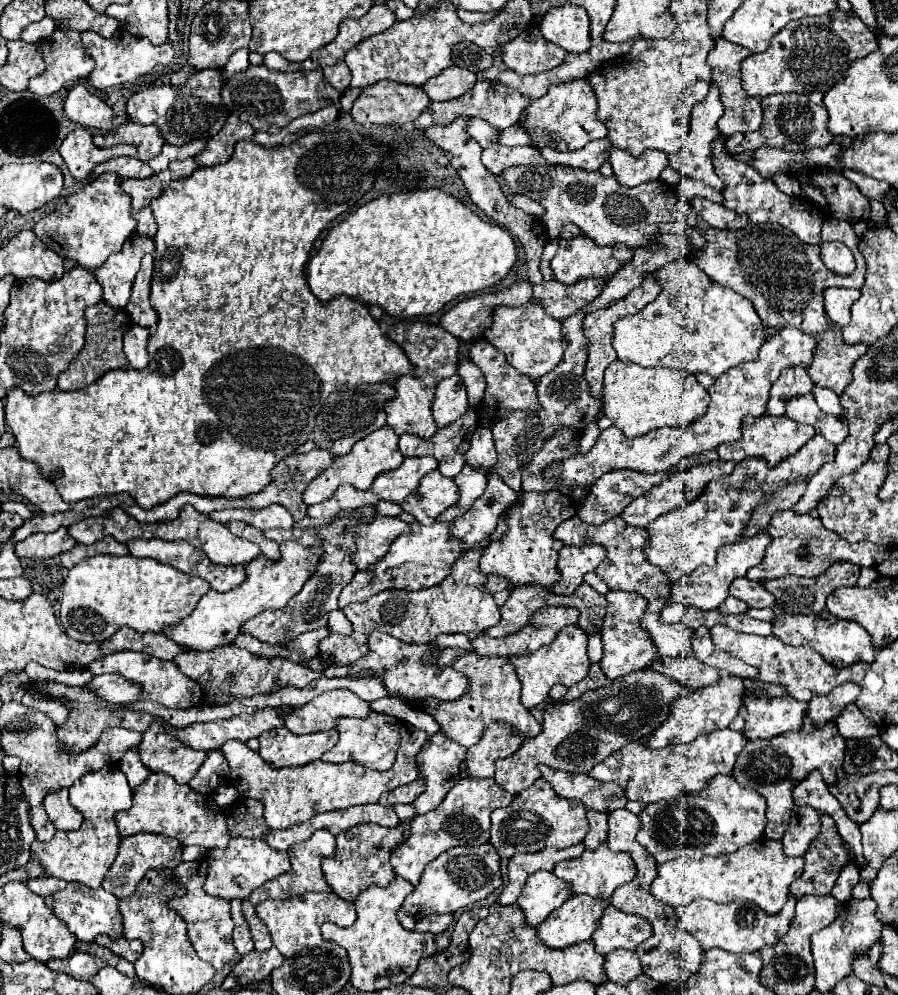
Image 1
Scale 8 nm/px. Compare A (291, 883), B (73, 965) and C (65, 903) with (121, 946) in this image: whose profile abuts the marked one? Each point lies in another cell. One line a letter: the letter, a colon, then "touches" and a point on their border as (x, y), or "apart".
A: apart
B: touches (113, 952)
C: touches (108, 935)

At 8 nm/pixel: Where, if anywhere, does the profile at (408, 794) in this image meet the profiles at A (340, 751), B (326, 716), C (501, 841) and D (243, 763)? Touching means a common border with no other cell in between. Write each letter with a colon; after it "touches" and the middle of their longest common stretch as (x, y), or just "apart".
A: apart
B: apart
C: apart
D: touches (396, 787)

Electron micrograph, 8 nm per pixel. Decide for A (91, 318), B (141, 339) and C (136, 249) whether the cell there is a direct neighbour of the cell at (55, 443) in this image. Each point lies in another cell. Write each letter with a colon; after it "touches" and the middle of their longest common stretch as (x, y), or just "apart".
A: touches (92, 382)
B: touches (147, 356)
C: touches (154, 244)

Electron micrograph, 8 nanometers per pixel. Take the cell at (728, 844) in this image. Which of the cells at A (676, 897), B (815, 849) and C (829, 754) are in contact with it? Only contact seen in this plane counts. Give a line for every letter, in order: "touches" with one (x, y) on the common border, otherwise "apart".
A: touches (710, 854)
B: apart
C: touches (756, 793)

